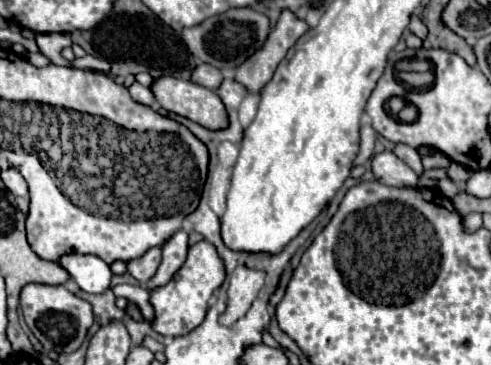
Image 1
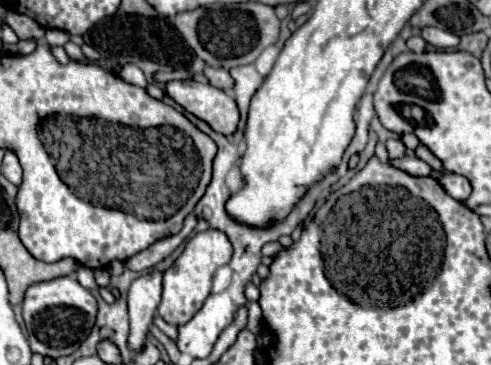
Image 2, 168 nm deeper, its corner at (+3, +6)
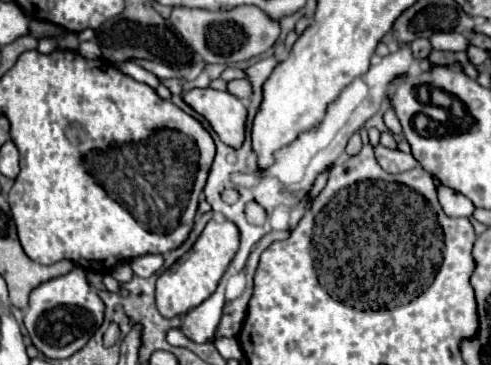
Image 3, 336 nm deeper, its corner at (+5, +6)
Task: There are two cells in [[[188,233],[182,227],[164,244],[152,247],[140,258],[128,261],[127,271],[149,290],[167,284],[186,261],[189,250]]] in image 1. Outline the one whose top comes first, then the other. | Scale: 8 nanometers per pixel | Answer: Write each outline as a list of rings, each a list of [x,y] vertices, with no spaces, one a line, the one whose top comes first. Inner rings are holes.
[[[182,227],[182,229],[175,232],[167,242],[160,245],[162,250],[162,262],[156,274],[149,279],[146,285],[147,289],[153,290],[158,286],[167,284],[167,282],[172,279],[175,272],[184,264],[189,250],[188,233],[188,230]]]
[[[160,246],[152,247],[140,258],[134,258],[127,263],[127,271],[140,285],[146,286],[149,279],[158,271],[162,262],[162,250]]]

